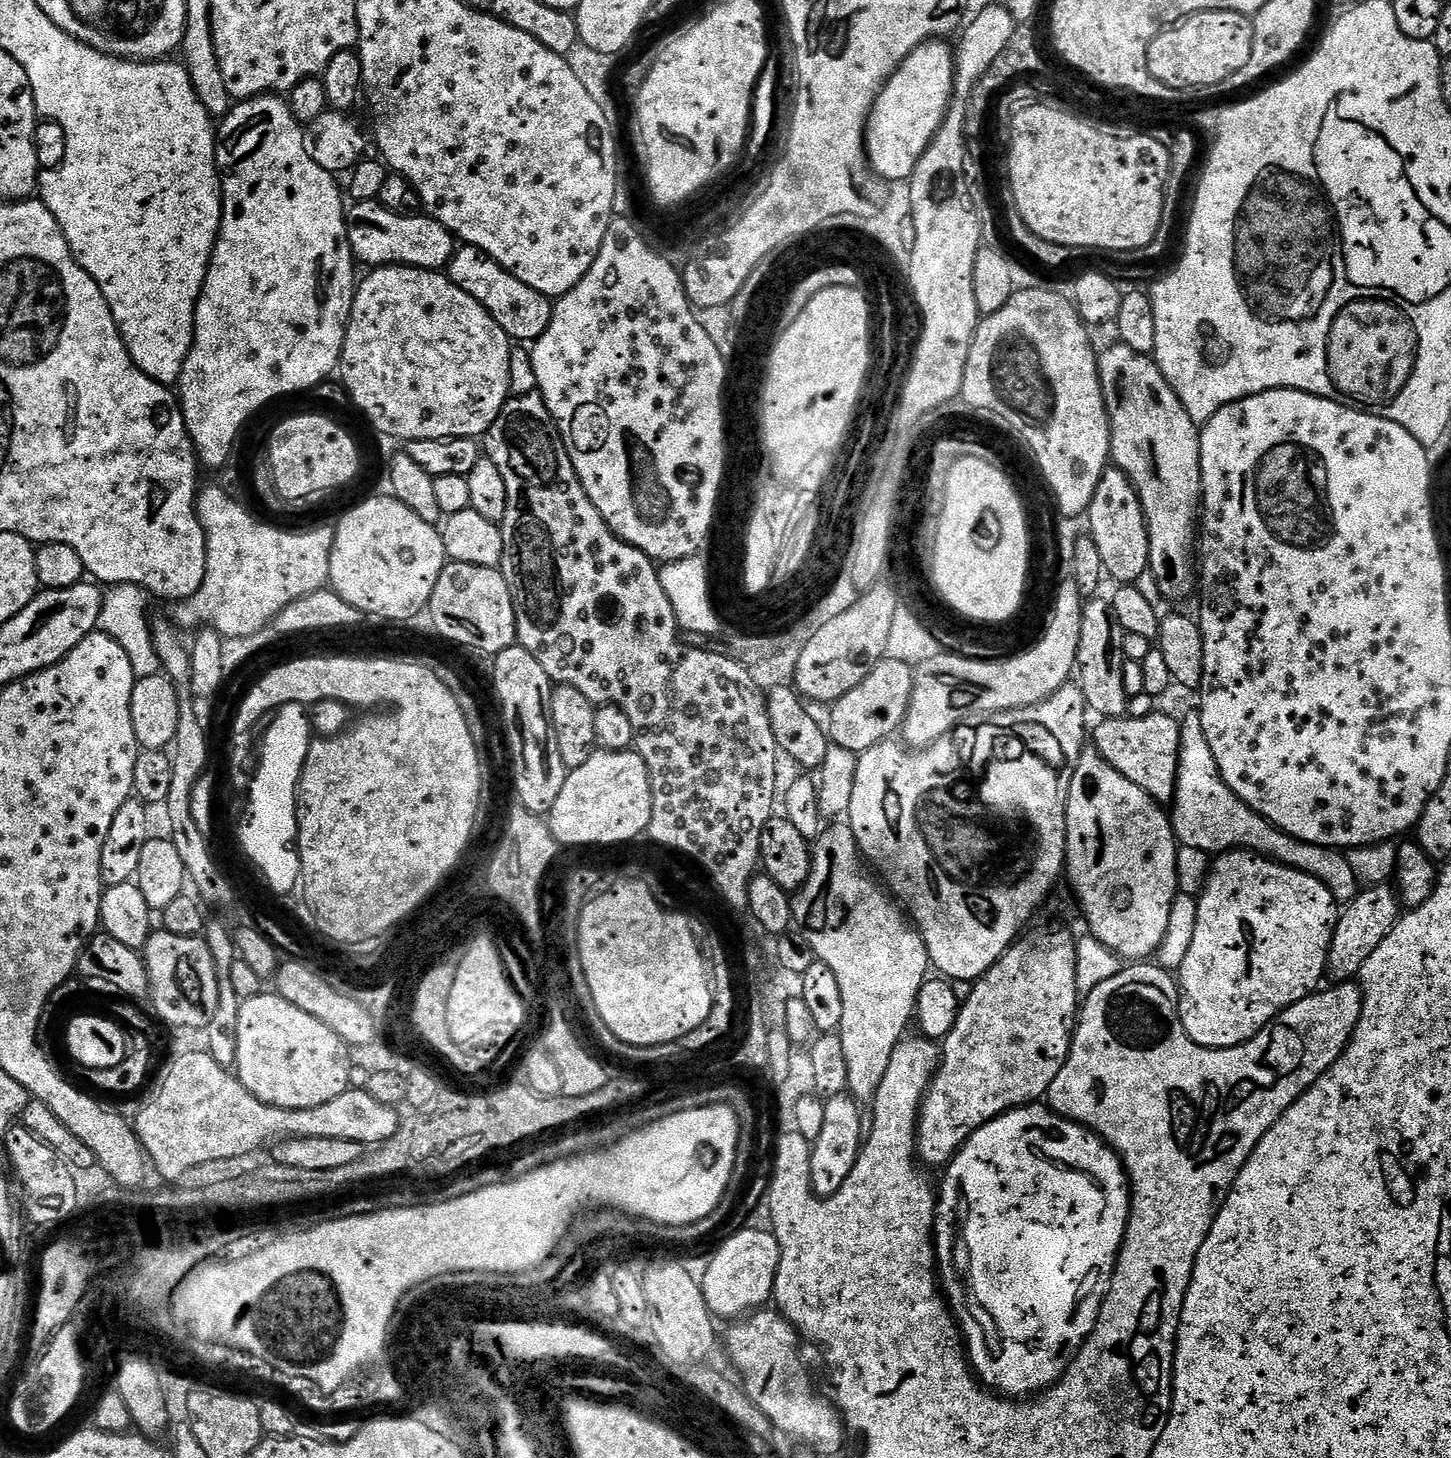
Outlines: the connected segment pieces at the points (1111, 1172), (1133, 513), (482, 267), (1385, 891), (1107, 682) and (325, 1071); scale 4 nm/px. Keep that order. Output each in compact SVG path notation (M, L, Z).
M1033 1102L1019 1108L1011 1108L998 1118L983 1124L977 1132L971 1132L964 1145L948 1161L943 1172L944 1181L941 1182L940 1188L938 1184L934 1225L938 1276L949 1305L959 1315L961 1312L968 1319L961 1319L958 1327L967 1344L966 1352L970 1357L971 1367L975 1375L997 1394L1008 1398L1028 1398L1039 1394L1063 1378L1070 1361L1096 1325L1100 1306L1108 1295L1112 1274L1116 1270L1116 1260L1120 1256L1120 1247L1126 1234L1128 1215L1132 1209L1132 1194L1124 1164L1118 1153L1097 1132L1068 1120L1065 1116L1059 1116L1047 1103Z
M1115 466L1104 469L1098 490L1094 490L1094 498L1088 507L1087 520L1087 531L1098 548L1107 579L1117 580L1115 583L1120 586L1135 585L1139 576L1148 571L1150 542L1140 499L1126 473Z
M472 244L457 247L452 253L452 261L448 264L446 275L454 282L454 286L466 290L466 294L470 294L474 302L483 306L513 341L534 342L544 333L546 326L550 326L553 301L538 290L526 286L526 282L518 282L514 274L507 272L497 260Z
M1387 883L1365 887L1357 891L1356 896L1348 904L1343 905L1339 920L1336 921L1336 929L1330 942L1328 951L1329 977L1336 982L1352 982L1357 979L1370 954L1378 950L1382 938L1390 928L1395 928L1397 920L1402 915L1402 904L1397 893L1388 889Z
M1095 598L1084 604L1082 638L1078 638L1075 683L1082 690L1085 705L1097 712L1100 718L1115 718L1128 711L1126 686L1122 686L1124 665L1124 632L1112 614L1109 601Z
M261 994L241 1000L238 1010L237 1056L234 1074L264 1104L289 1108L290 1110L306 1110L314 1106L322 1106L322 1102L330 1102L330 1098L338 1098L338 1094L347 1092L352 1080L352 1060L348 1057L349 1045L345 1044L326 1022L318 1022L314 1014L306 1014L306 1010L298 1010L294 1002L286 1002L279 994Z

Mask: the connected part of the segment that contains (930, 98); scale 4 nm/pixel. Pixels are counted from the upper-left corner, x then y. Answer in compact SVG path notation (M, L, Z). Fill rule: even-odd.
M937 38L928 40L915 48L906 59L898 65L895 74L884 84L884 89L876 95L876 105L868 115L868 126L864 130L864 151L868 165L881 176L885 182L892 180L907 181L912 171L918 166L924 151L930 146L936 131L942 126L948 106L954 99L956 84L956 62L953 45Z

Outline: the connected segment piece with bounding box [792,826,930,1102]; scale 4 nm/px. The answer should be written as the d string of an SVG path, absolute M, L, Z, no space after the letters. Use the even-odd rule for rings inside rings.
M847 826L827 828L815 837L811 845L812 869L792 900L792 918L799 935L812 947L813 957L826 962L826 966L834 970L834 978L838 978L838 986L842 989L839 1035L846 1056L847 1091L856 1100L865 1102L871 1101L878 1086L882 1086L886 1066L890 1066L890 1054L905 1039L907 1032L904 1031L908 1028L908 1019L911 1021L916 1011L919 988L929 975L930 961L924 940L906 919L905 913L879 883L876 885L864 873L865 865L852 829Z

